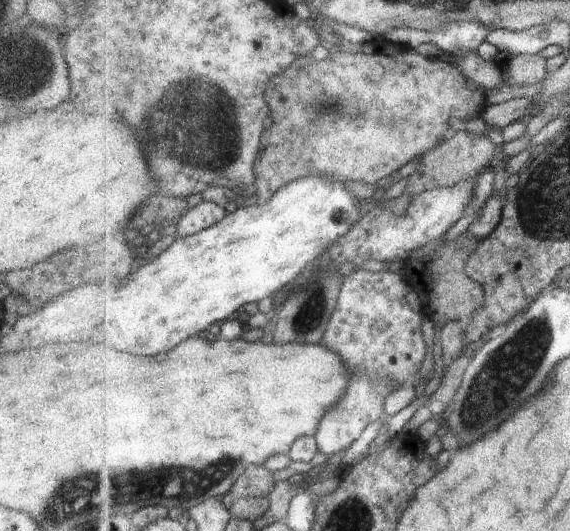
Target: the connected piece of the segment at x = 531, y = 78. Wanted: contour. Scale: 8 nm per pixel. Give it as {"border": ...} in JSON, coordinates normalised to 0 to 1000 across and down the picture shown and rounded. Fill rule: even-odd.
{"border":[[[914,102],[896,105],[893,132],[884,139],[889,160],[942,160],[961,149],[963,134],[960,134],[960,111],[949,102],[928,104]]]}

